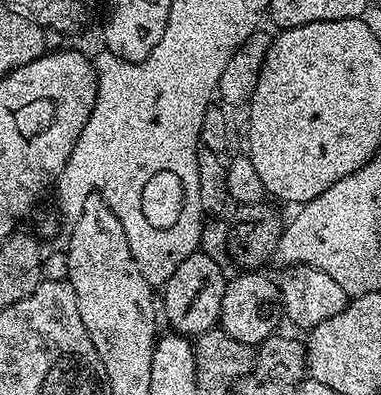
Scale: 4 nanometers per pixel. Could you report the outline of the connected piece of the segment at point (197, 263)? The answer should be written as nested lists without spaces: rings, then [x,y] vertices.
[[[198,251],[187,255],[175,273],[165,281],[159,293],[159,301],[165,304],[168,328],[182,335],[206,333],[218,324],[221,311],[221,295],[227,284],[227,277],[221,274],[221,265],[209,253]]]

